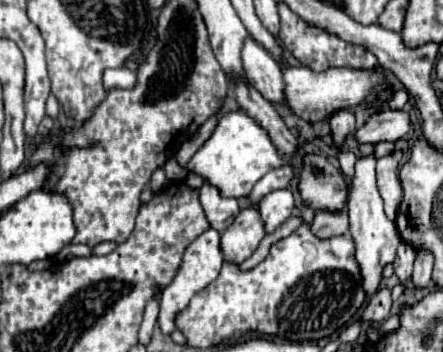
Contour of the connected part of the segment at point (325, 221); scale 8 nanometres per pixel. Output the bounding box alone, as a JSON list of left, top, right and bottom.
[311,210,349,238]

